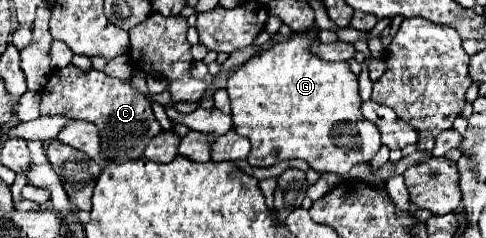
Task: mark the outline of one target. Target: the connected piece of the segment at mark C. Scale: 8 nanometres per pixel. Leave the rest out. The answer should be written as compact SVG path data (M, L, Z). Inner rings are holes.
M68 65L54 75L50 75L46 87L40 95L40 113L42 115L66 115L70 119L84 119L98 127L102 137L102 161L134 161L142 157L146 145L162 131L158 125L152 103L146 95L138 93L130 81L120 81L108 77L102 71L80 71L74 65Z

